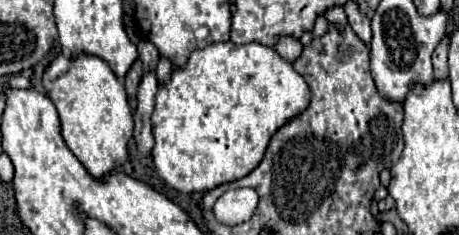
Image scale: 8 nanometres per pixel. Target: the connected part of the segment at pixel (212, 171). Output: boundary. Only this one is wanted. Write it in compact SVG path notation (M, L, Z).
M232 40L230 42L220 42L220 44L210 44L202 50L194 50L190 54L190 60L184 68L174 68L170 78L166 82L160 84L158 88L158 94L156 94L156 106L154 106L154 112L152 112L152 134L154 134L154 148L152 148L152 162L154 162L154 170L158 172L158 176L164 180L170 188L182 192L182 194L192 194L192 192L208 192L208 190L214 190L216 186L220 184L228 184L228 182L234 182L238 178L244 178L248 176L262 160L264 156L264 150L268 146L268 140L270 136L284 124L288 122L290 118L294 118L296 114L300 114L310 102L310 88L308 84L304 82L304 78L292 68L290 62L286 62L282 56L278 56L278 52L274 48L268 48L268 46L262 46L262 44L244 44L244 46L238 46L234 44Z

